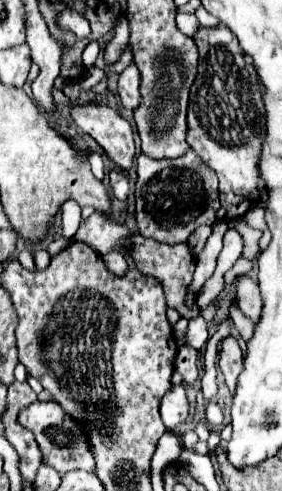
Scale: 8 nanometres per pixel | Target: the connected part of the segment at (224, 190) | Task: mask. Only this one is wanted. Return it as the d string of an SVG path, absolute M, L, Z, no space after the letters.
M219 24L217 28L199 28L195 34L199 48L199 74L191 86L187 114L187 142L203 158L203 162L219 176L219 220L231 222L241 218L261 198L257 188L259 154L263 146L265 108L263 84L255 66L245 64L245 54L231 30Z

